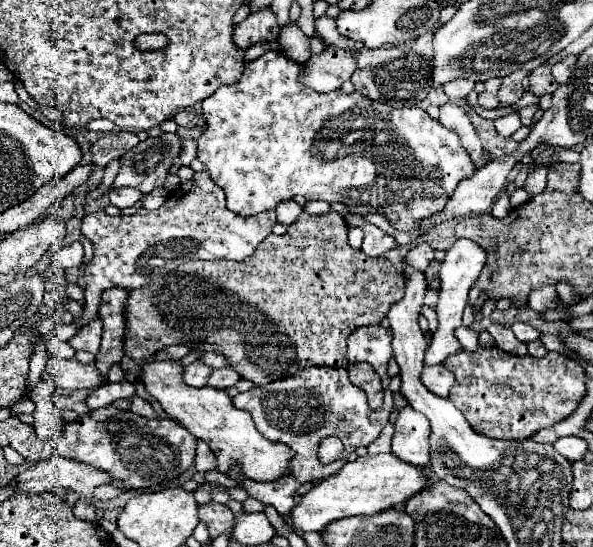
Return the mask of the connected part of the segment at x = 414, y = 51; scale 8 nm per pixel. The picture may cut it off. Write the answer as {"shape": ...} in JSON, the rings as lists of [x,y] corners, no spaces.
{"shape":[[[321,16],[315,20],[315,28],[321,34],[321,38],[333,46],[339,48],[351,48],[357,52],[357,70],[351,76],[351,82],[355,84],[355,90],[363,92],[375,102],[389,104],[393,108],[411,108],[421,104],[427,94],[433,90],[429,82],[433,82],[433,32],[423,34],[419,38],[405,40],[401,44],[385,44],[379,50],[369,50],[357,42],[349,42],[343,38],[335,28],[335,18]]]}

